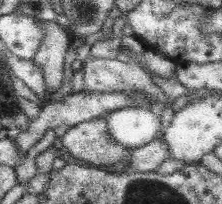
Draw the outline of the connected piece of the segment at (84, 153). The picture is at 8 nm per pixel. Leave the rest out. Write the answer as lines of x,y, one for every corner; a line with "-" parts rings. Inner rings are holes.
102,117
70,126
61,141
70,155
98,167
130,159
131,150
114,140

